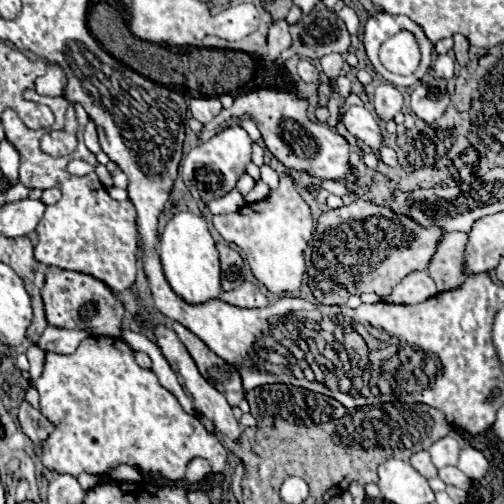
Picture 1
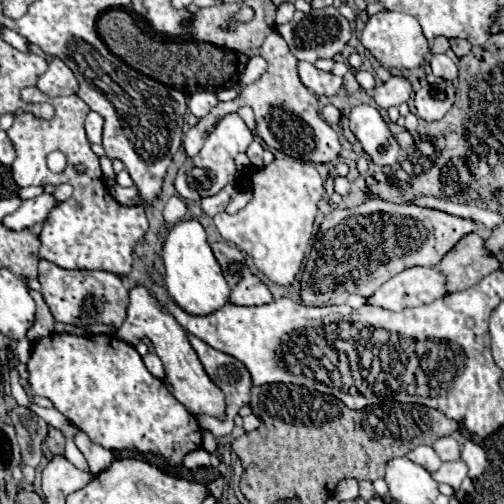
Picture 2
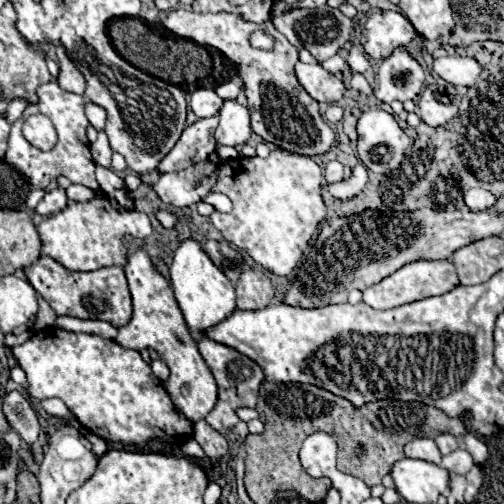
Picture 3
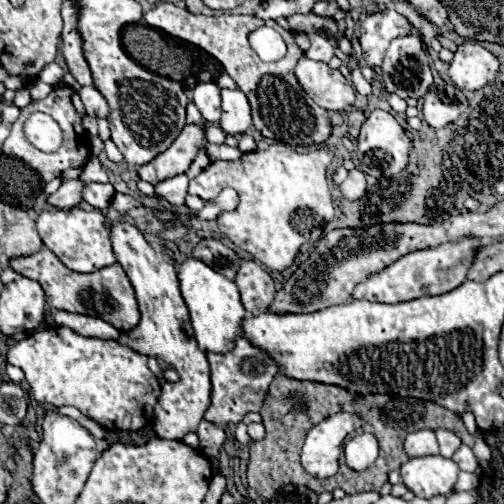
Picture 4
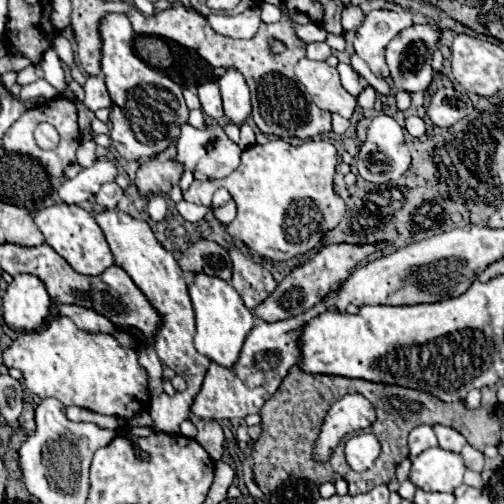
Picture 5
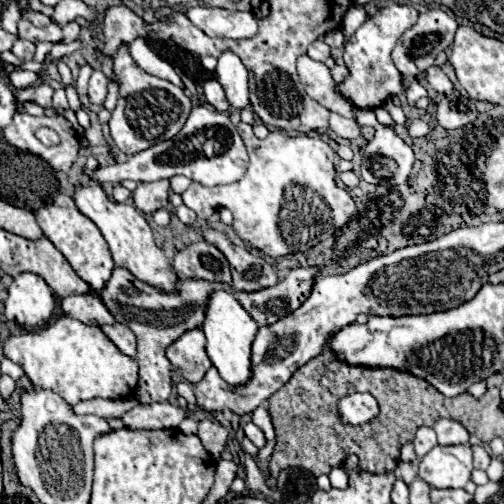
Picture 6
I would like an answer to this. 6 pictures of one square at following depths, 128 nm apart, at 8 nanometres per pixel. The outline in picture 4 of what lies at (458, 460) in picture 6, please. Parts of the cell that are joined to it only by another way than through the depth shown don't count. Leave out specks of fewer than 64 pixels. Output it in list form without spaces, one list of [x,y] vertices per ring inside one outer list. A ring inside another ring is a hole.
[[[442,456],[410,458],[400,466],[402,484],[418,498],[432,498],[452,492],[458,480],[458,464]]]

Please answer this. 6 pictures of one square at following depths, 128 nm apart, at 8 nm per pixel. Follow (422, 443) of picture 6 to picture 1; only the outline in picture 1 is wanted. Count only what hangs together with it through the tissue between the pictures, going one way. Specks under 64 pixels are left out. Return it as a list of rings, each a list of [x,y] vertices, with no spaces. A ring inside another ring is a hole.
[[[426,450],[414,454],[412,460],[410,460],[410,464],[412,464],[414,470],[420,472],[424,478],[434,478],[434,476],[438,476],[438,470],[436,470],[436,466],[430,462],[430,456],[428,456]]]

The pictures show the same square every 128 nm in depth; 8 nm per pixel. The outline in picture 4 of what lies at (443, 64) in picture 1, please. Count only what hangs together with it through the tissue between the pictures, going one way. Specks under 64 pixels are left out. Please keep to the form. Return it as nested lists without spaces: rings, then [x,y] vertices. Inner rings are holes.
[[[464,42],[458,46],[454,60],[448,66],[448,76],[460,90],[480,90],[484,84],[492,82],[500,62],[492,52],[476,42]]]

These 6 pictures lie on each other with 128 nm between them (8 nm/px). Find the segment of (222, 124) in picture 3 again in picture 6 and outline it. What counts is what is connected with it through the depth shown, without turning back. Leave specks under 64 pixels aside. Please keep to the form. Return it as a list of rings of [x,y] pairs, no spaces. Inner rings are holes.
[[[224,52],[218,58],[216,78],[226,92],[226,100],[230,102],[230,108],[244,110],[250,104],[250,100],[248,100],[248,70],[244,68],[242,60],[234,52]]]

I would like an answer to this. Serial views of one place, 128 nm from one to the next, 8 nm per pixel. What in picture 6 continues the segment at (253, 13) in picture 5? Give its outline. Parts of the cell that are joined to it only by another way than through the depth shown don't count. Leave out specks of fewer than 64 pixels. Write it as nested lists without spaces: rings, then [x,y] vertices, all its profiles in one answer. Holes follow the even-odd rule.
[[[188,8],[186,16],[202,28],[208,36],[222,36],[222,38],[250,38],[256,34],[256,18],[248,12],[234,12],[224,8]]]

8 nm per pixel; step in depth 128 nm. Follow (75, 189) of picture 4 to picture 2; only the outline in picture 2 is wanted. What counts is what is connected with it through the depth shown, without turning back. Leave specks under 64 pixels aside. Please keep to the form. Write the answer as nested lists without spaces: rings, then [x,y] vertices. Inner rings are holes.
[[[40,194],[32,200],[24,200],[16,212],[2,218],[2,224],[16,232],[22,228],[32,228],[34,224],[38,224],[46,218],[46,214],[50,212],[50,208],[54,204],[56,204],[56,200],[52,194]]]

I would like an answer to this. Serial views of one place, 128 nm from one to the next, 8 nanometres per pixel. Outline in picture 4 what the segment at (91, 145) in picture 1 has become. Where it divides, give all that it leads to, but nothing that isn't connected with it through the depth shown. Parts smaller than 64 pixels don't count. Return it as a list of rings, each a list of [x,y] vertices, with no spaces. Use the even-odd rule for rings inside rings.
[[[94,86],[80,88],[80,98],[82,98],[82,104],[86,108],[86,114],[96,116],[96,118],[108,116],[108,104],[106,104],[104,96],[100,96],[100,92],[96,92]]]

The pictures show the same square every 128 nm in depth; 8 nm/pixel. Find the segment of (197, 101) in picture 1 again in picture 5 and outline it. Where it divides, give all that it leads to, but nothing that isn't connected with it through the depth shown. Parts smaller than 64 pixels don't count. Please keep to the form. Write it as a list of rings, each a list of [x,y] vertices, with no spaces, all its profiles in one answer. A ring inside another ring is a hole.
[[[206,82],[198,88],[198,98],[202,104],[202,112],[212,118],[212,120],[220,120],[224,116],[222,112],[222,98],[220,98],[220,90],[216,82]]]

